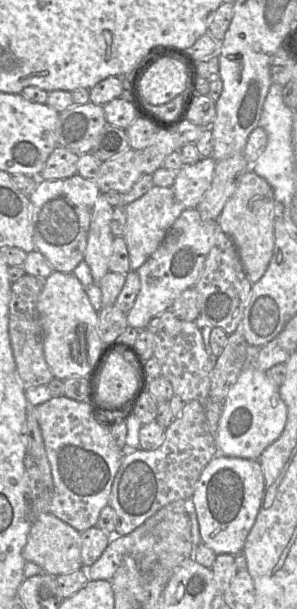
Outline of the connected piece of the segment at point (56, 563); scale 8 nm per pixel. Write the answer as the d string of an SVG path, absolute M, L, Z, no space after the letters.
M51 513L33 519L22 555L27 562L38 564L43 573L53 577L82 569L80 532Z

